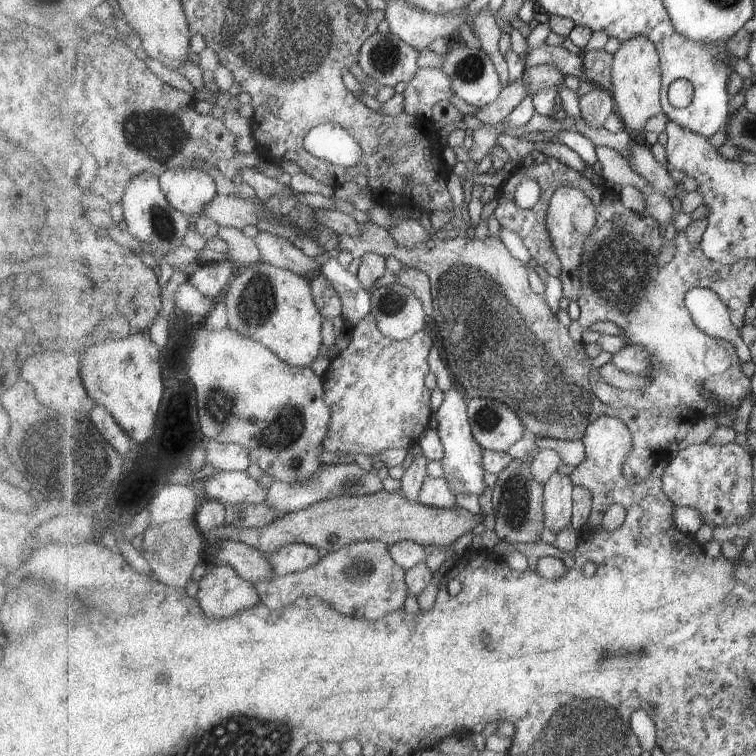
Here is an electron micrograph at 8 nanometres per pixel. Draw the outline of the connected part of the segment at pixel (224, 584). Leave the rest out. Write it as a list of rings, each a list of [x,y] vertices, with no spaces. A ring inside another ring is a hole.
[[[215,564],[198,582],[197,599],[203,612],[218,619],[261,604],[260,592],[232,566]]]

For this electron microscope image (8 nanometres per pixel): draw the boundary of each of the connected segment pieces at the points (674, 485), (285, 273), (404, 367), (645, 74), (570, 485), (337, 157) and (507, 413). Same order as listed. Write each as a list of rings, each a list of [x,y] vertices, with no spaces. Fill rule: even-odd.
[[[709,442],[689,445],[667,460],[669,466],[663,475],[664,491],[676,507],[698,508],[703,515],[704,523],[715,526],[741,524],[751,518],[751,506],[754,500],[754,466],[753,453],[749,448],[736,443],[716,445]]]
[[[253,263],[238,270],[224,298],[228,306],[227,326],[264,344],[281,360],[294,367],[309,367],[321,354],[324,316],[307,278],[271,263]]]
[[[373,313],[358,322],[353,328],[348,347],[329,362],[323,375],[325,399],[329,408],[332,408],[324,450],[330,453],[364,454],[376,460],[383,451],[415,447],[419,436],[424,434],[431,422],[431,414],[435,414],[431,410],[431,390],[425,386],[425,376],[430,371],[429,355],[432,348],[433,340],[423,330],[410,339],[396,341],[381,332]]]
[[[637,35],[632,36],[628,41],[621,42],[620,47],[614,54],[610,92],[616,102],[615,112],[622,118],[625,129],[633,134],[644,132],[647,122],[663,112],[661,102],[661,91],[663,90],[662,75],[660,52],[658,51],[657,45],[652,40],[649,40],[645,35]]]
[[[561,468],[544,484],[546,527],[555,534],[572,526],[575,484],[568,471]]]
[[[325,123],[313,128],[304,140],[307,152],[320,159],[331,159],[343,166],[354,166],[356,158],[362,156],[361,145],[341,125]]]
[[[473,397],[468,401],[468,413],[472,421],[472,431],[477,442],[490,451],[508,450],[528,434],[524,421],[503,402],[491,400],[491,398]]]

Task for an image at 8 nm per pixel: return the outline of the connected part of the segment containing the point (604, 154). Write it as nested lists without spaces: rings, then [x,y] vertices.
[[[597,146],[598,161],[602,164],[603,182],[613,182],[621,187],[637,187],[647,198],[654,192],[653,187],[633,170],[630,162],[617,150],[611,147]]]

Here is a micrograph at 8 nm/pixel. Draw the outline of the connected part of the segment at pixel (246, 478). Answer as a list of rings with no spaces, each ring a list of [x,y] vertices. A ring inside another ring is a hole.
[[[217,471],[201,491],[205,500],[218,500],[227,505],[239,503],[265,503],[268,489],[264,488],[246,471]]]

